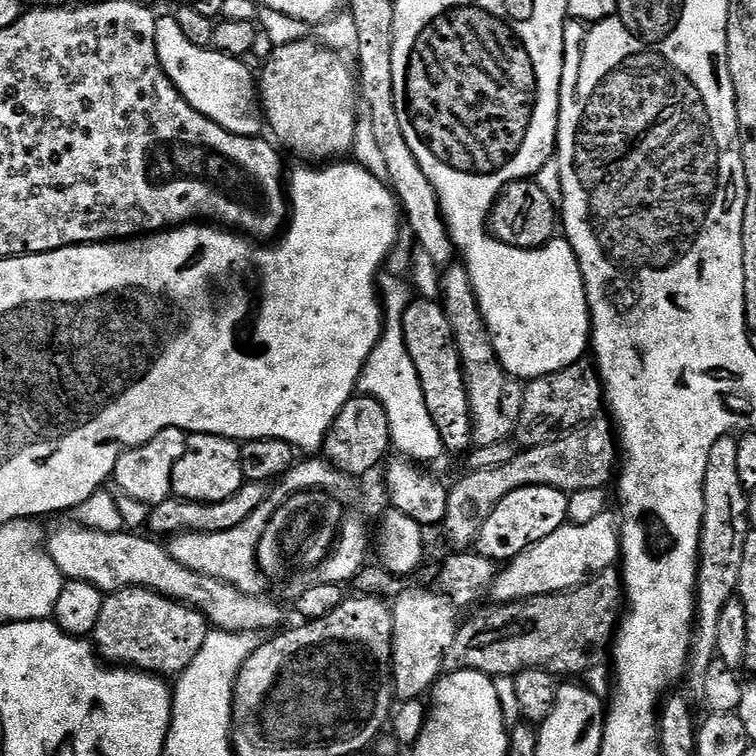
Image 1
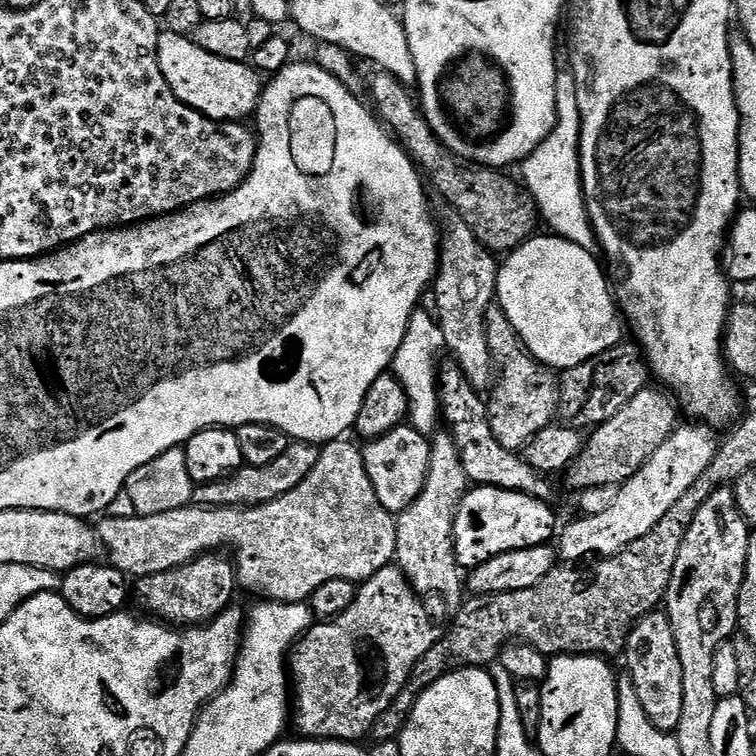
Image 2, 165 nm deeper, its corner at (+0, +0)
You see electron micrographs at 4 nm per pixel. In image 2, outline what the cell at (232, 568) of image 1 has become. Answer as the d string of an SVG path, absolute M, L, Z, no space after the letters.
M348 438L329 440L320 448L318 466L309 476L294 486L290 494L274 498L274 502L259 504L253 508L202 508L189 506L178 510L166 510L166 514L149 516L112 516L98 524L98 540L108 551L107 563L129 578L150 574L162 574L174 570L180 564L188 564L199 556L227 550L236 565L236 583L268 602L298 604L333 578L353 582L369 580L378 570L389 567L396 558L396 516L378 502L370 474L366 474L364 453L359 443L351 444Z

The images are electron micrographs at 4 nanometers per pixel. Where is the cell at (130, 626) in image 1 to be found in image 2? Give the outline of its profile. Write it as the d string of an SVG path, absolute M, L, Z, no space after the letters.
M224 554L199 556L188 564L162 574L141 576L134 584L134 600L145 608L149 617L169 626L203 626L216 619L233 603L232 595L238 592L236 565Z

